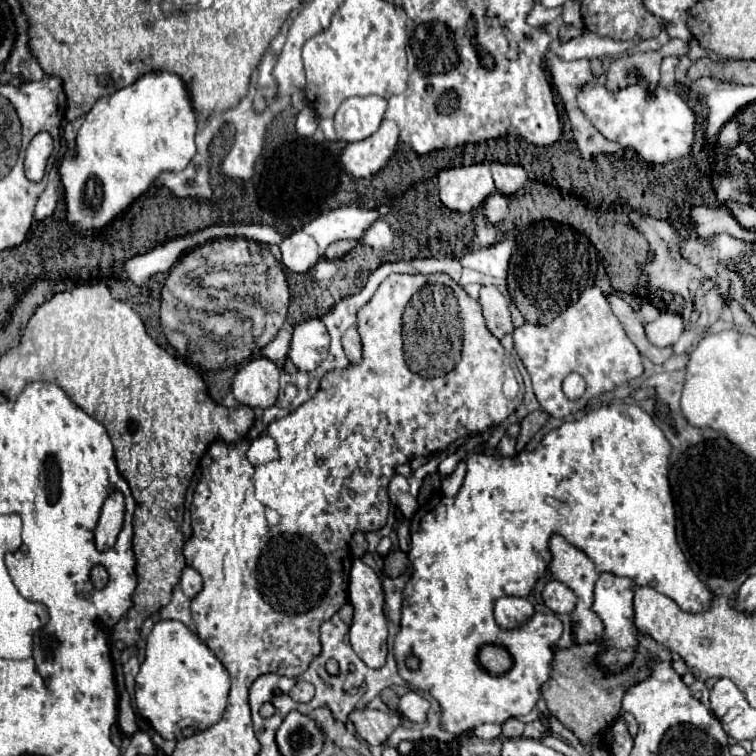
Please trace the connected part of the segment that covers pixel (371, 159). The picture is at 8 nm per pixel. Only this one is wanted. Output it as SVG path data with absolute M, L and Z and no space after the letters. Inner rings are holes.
M383 119L377 133L363 141L349 143L345 147L341 163L355 177L371 177L381 167L385 167L385 163L389 161L397 147L397 139L399 139L397 123Z

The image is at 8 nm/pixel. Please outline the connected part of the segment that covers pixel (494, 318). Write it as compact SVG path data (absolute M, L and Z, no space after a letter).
M485 285L481 289L479 303L483 307L485 325L497 339L503 339L507 333L513 333L515 327L509 313L509 301L495 285Z

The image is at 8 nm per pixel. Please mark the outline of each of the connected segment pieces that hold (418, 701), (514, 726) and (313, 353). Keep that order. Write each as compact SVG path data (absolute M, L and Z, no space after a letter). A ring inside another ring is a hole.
M413 691L405 693L399 701L399 713L409 719L411 723L423 723L423 719L427 717L427 711L429 711L429 701Z
M507 719L507 721L503 723L503 733L501 733L501 737L521 737L523 729L525 729L525 725L523 725L519 719Z
M309 319L295 327L289 359L301 371L313 371L329 355L329 333L321 319Z

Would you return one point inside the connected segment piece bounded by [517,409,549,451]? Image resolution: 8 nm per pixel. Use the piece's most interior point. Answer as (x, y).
(534, 421)

